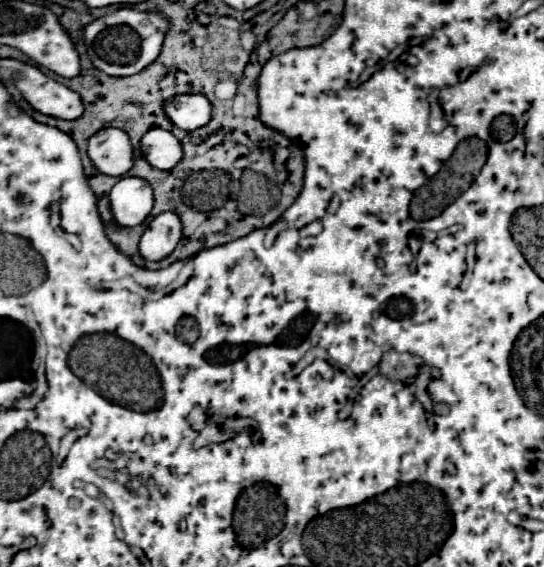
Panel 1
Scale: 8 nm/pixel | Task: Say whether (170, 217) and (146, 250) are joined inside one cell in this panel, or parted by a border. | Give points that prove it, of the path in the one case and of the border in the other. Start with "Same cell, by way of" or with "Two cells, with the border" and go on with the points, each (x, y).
Same cell, by way of (156, 236)

